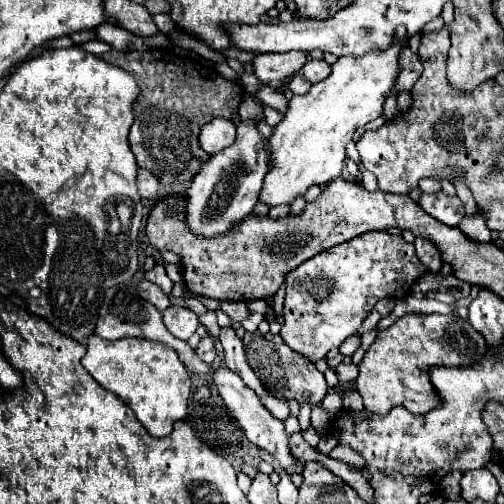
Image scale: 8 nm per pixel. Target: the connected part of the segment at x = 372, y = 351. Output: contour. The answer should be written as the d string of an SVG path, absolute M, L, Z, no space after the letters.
M406 314L390 328L382 330L366 350L358 370L356 390L364 400L364 408L386 414L392 406L406 406L410 412L424 414L438 404L438 396L430 386L430 366L468 366L486 354L486 340L468 322L458 316L442 314Z

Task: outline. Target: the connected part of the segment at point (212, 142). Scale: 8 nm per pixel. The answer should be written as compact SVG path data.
M216 118L200 130L200 146L208 154L216 154L228 148L230 144L234 144L234 140L236 140L236 124L232 120Z

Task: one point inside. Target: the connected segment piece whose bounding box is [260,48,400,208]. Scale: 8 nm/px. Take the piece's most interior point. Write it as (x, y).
(308, 147)

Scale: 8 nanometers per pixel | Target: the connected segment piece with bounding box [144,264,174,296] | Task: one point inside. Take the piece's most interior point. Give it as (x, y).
(158, 275)

